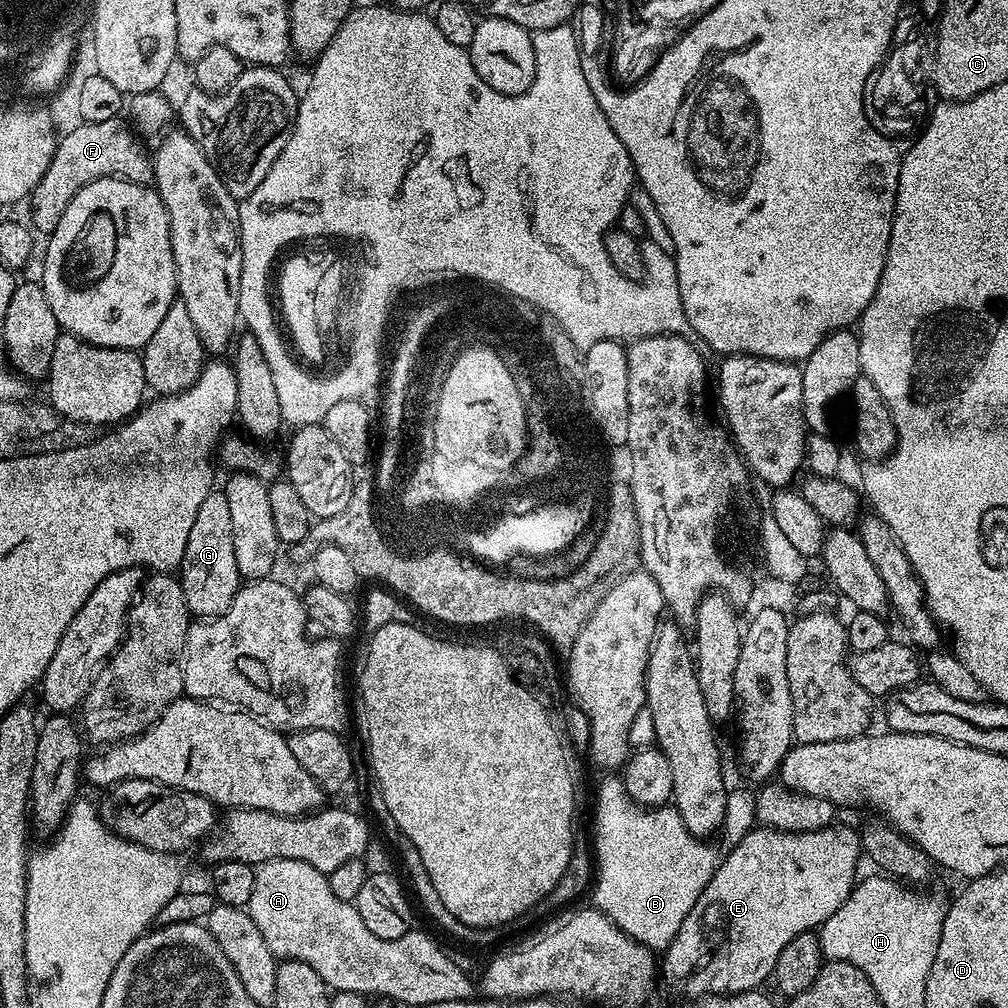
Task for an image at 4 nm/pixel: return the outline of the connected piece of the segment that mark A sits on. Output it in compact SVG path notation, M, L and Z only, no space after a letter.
M278 858L271 860L256 868L256 877L254 878L254 894L250 894L250 902L248 903L248 913L250 918L254 918L254 923L258 926L258 930L262 933L262 939L266 942L266 946L270 946L270 950L280 960L297 960L298 962L306 962L306 966L310 966L318 974L318 978L322 978L322 982L326 982L329 989L337 992L361 992L363 996L371 997L374 993L377 997L387 998L397 1005L401 1004L424 1004L430 1006L434 1002L454 1002L455 1000L473 999L472 984L468 981L468 976L427 936L424 932L411 930L400 938L394 938L393 941L384 941L377 935L370 932L369 927L362 922L362 917L356 909L355 903L351 900L343 900L334 894L334 890L330 890L330 882L327 875L318 870L314 870L314 866L306 866L306 862L294 862L290 858Z

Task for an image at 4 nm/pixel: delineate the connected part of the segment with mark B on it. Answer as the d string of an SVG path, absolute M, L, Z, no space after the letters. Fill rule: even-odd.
M619 775L605 776L596 792L591 903L630 938L653 950L667 949L680 929L680 904L698 902L706 882L714 878L722 852L707 839L690 834L675 807L641 808L632 801Z

